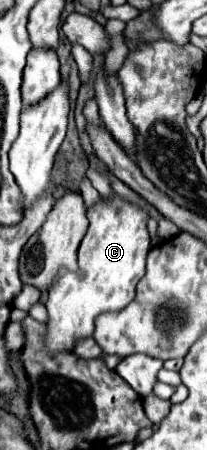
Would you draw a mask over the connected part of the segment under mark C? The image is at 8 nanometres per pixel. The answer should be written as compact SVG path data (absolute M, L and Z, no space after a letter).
M118 194L100 198L86 210L88 230L78 248L78 270L66 272L50 288L48 310L48 352L58 354L74 348L74 342L92 336L94 318L102 312L122 310L134 300L136 284L146 272L146 254L150 250L150 234L146 228L148 212Z

